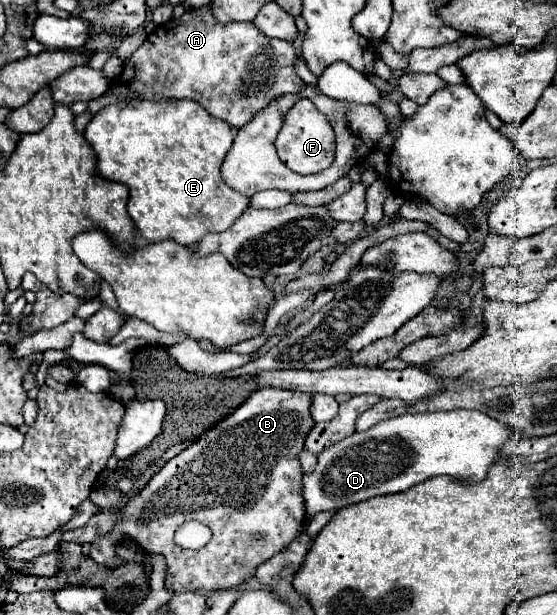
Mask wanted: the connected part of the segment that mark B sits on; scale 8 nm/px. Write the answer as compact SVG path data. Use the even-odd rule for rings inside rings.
M275 387L257 389L239 409L235 409L235 413L227 415L223 421L219 421L219 425L211 427L185 451L167 461L153 475L153 479L117 511L119 519L115 527L107 535L93 541L91 559L103 567L119 567L123 561L117 557L115 549L129 539L145 553L165 557L165 589L169 589L171 593L199 589L219 591L231 587L237 589L239 585L255 577L255 569L261 563L283 551L305 529L305 505L301 497L303 469L299 465L299 451L303 449L307 433L315 425L309 417L309 407L311 395L307 393ZM189 519L201 521L213 531L211 543L207 543L203 549L181 549L173 541L175 529ZM255 533L263 535L263 539L253 539Z

